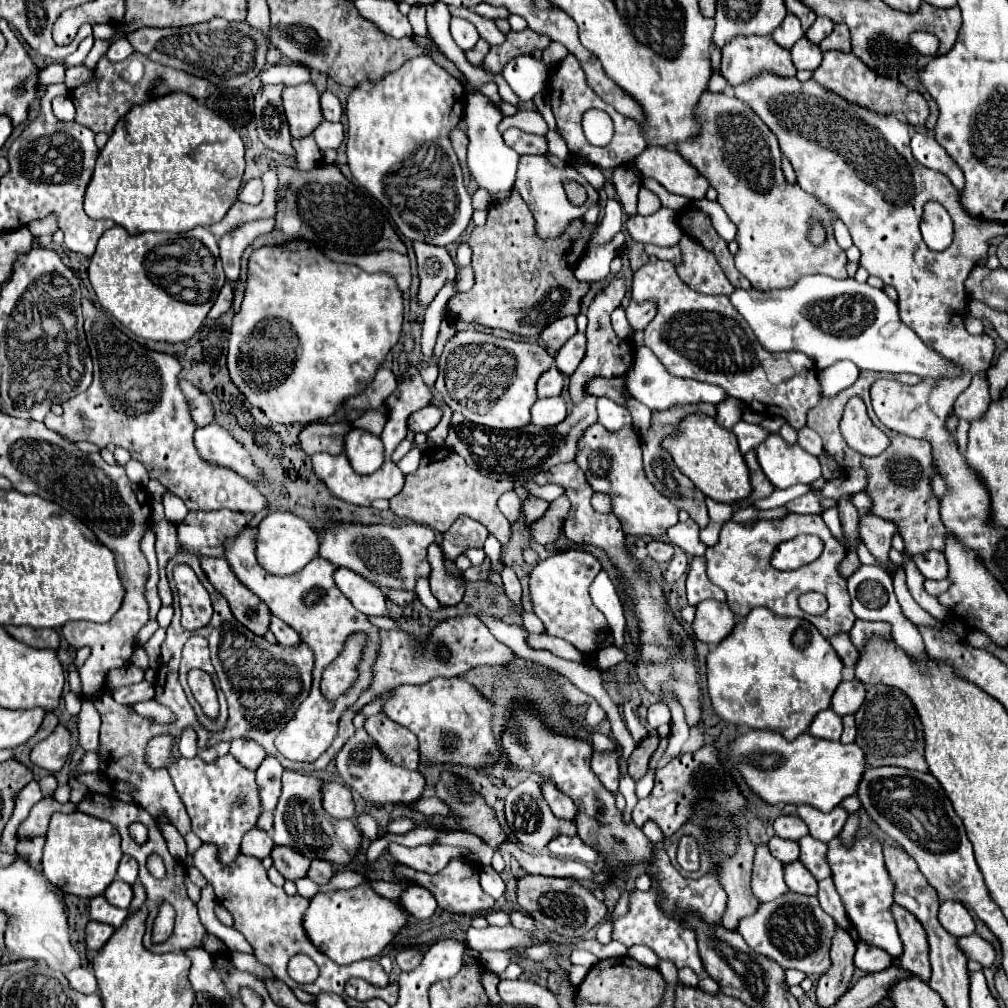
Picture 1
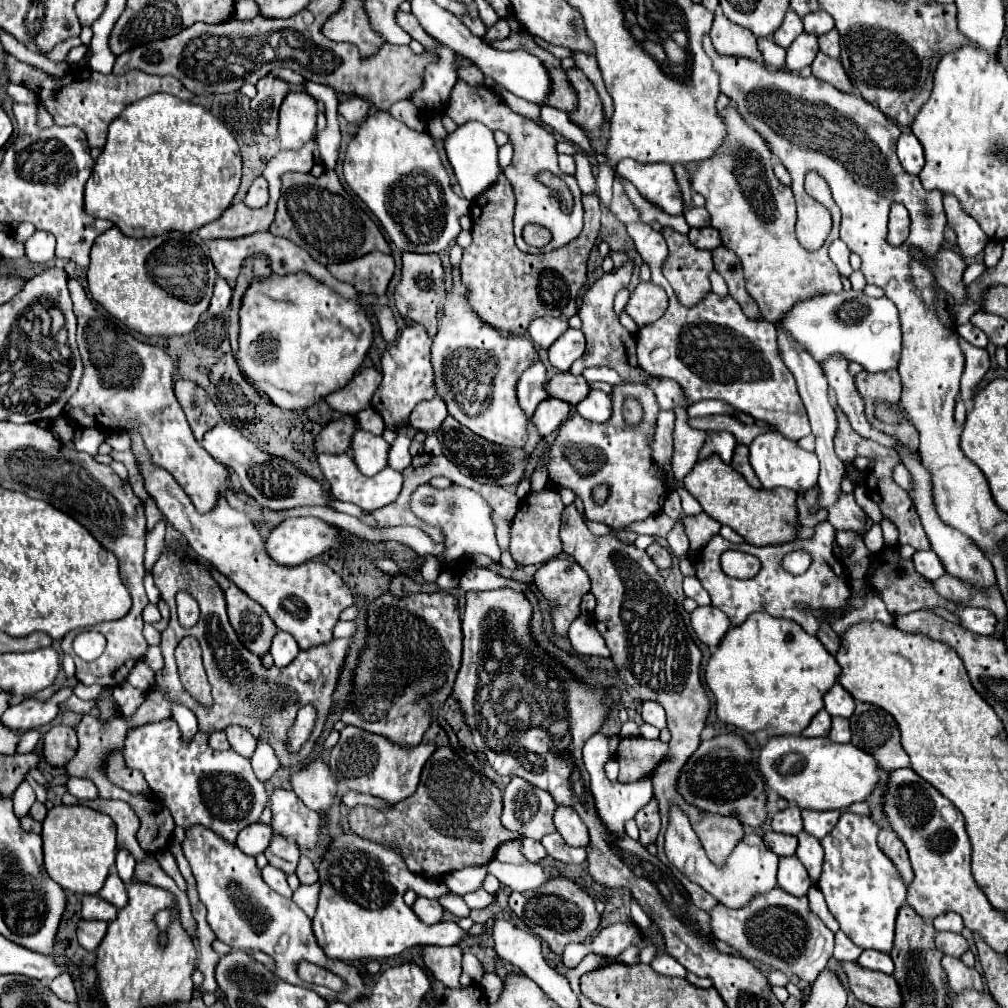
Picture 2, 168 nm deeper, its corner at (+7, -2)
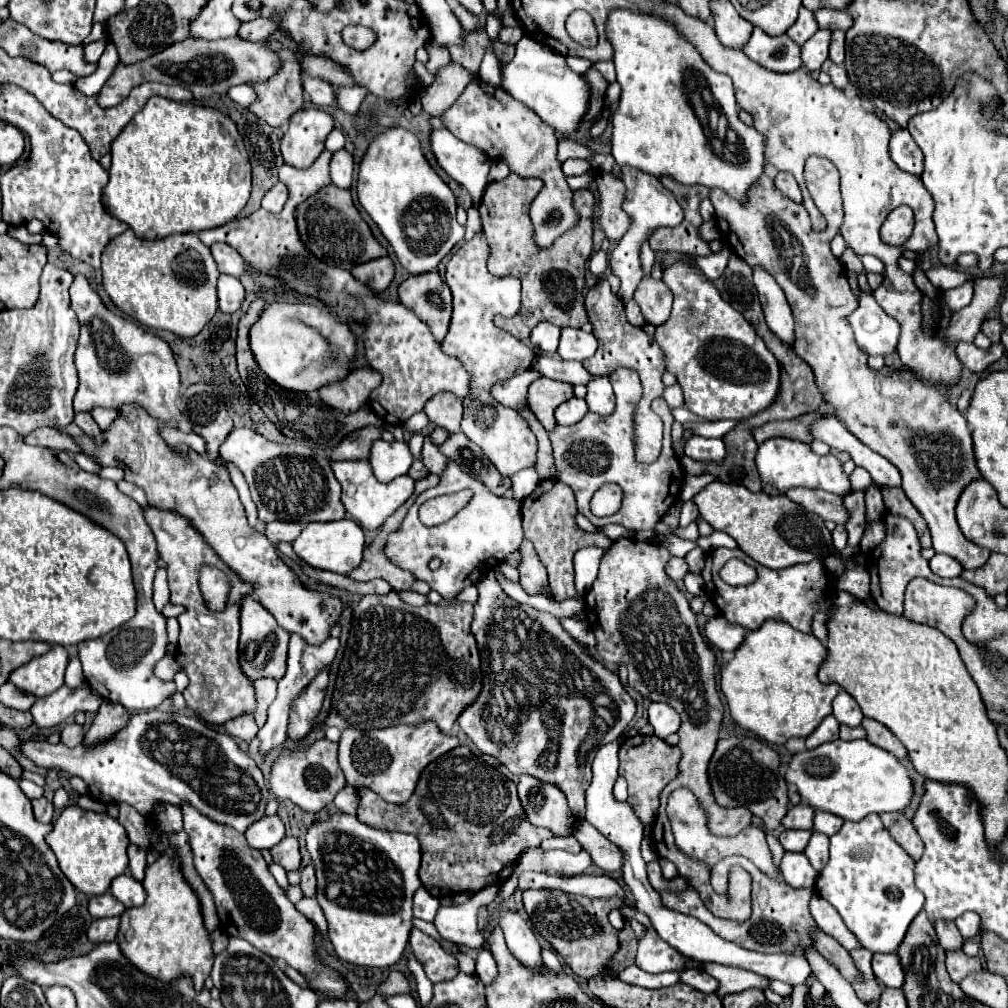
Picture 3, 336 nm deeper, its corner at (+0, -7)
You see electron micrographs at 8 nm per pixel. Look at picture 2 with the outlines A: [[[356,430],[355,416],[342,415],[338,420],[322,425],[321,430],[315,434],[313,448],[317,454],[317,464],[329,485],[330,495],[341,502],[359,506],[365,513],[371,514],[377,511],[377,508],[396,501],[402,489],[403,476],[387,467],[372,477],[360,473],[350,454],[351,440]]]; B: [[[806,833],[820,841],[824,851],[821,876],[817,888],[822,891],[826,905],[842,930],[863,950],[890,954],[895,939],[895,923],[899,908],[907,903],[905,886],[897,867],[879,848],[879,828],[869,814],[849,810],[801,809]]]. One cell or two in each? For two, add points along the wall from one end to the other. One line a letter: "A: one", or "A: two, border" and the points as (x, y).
A: two, border (349, 452), (335, 454), (323, 452), (317, 454)
B: two, border (841, 811), (830, 831), (819, 840)

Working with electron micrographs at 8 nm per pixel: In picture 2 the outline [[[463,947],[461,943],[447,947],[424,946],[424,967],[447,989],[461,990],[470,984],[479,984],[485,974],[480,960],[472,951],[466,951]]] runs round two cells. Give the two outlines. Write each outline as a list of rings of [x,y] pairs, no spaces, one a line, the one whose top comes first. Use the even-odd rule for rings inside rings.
[[[463,944],[454,946],[425,945],[423,952],[423,965],[429,973],[444,983],[447,989],[461,990]]]
[[[463,951],[462,974],[460,983],[463,987],[470,984],[479,984],[485,974],[485,969],[482,967],[480,960],[473,954],[472,951]]]

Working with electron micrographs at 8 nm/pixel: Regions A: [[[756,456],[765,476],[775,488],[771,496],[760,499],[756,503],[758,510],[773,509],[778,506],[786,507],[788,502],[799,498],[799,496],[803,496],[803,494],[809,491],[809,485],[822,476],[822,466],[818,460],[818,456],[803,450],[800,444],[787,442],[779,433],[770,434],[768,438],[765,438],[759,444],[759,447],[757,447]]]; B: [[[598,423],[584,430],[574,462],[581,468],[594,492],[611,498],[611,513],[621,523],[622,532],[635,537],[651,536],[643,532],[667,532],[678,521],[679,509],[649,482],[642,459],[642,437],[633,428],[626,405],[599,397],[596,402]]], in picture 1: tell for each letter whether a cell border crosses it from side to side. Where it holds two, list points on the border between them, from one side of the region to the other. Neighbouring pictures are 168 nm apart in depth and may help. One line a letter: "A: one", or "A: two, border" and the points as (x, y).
A: two, border (808, 485), (797, 483), (785, 488), (775, 489)
B: two, border (598, 423), (610, 431), (616, 431), (625, 424), (631, 425)

